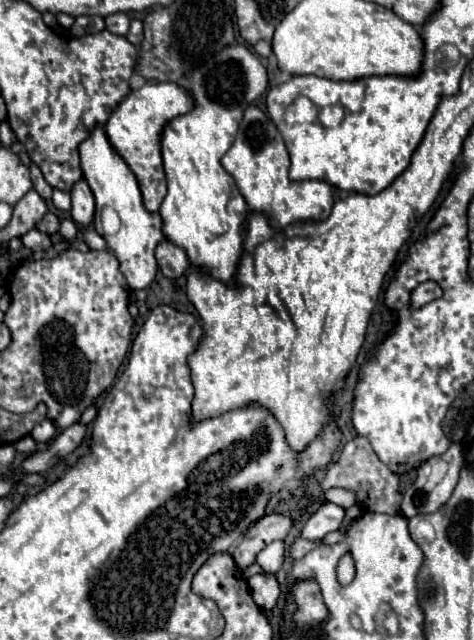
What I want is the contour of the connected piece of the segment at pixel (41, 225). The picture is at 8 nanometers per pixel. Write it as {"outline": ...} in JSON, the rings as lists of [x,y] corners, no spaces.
{"outline":[[[47,212],[47,214],[45,214],[45,216],[35,224],[35,230],[45,232],[45,234],[53,234],[53,232],[59,230],[59,218],[57,218],[55,214]]]}

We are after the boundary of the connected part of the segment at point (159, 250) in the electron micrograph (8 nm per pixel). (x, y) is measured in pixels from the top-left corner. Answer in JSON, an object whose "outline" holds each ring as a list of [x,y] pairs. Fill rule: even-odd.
{"outline":[[[169,240],[159,242],[159,246],[155,248],[155,258],[157,258],[157,264],[159,264],[161,272],[167,278],[183,276],[187,272],[187,268],[189,268],[187,252],[181,246],[175,246]]]}

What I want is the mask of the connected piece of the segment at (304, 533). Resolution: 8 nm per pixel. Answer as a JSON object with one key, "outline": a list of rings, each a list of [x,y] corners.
{"outline":[[[327,502],[319,508],[319,512],[315,512],[305,526],[301,528],[301,538],[305,540],[321,540],[325,534],[339,530],[341,522],[343,522],[343,514],[345,510],[335,506],[333,502]]]}

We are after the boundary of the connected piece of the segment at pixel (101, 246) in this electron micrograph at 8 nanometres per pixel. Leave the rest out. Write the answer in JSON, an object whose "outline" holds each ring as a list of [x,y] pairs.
{"outline":[[[89,227],[84,231],[84,241],[90,249],[105,250],[108,249],[105,239],[97,234],[94,228]]]}

